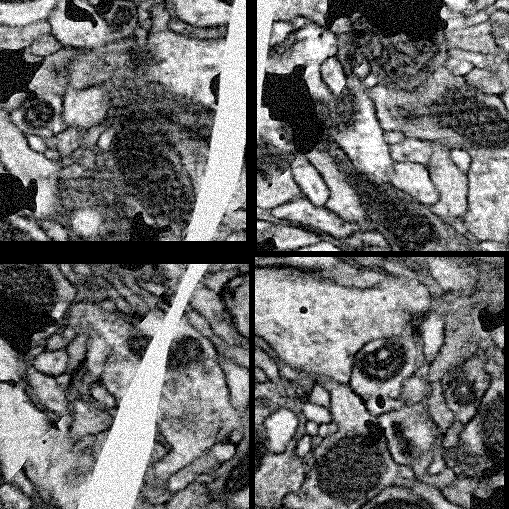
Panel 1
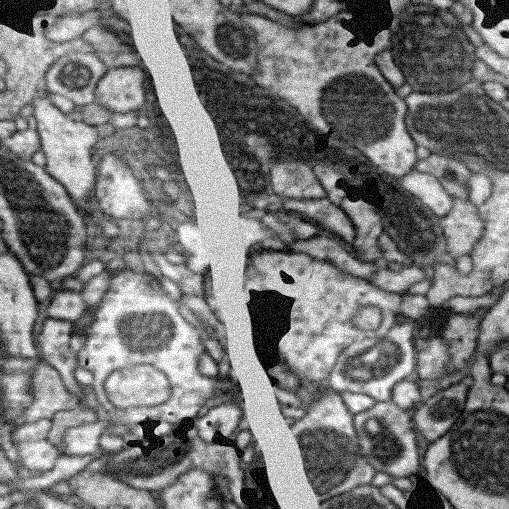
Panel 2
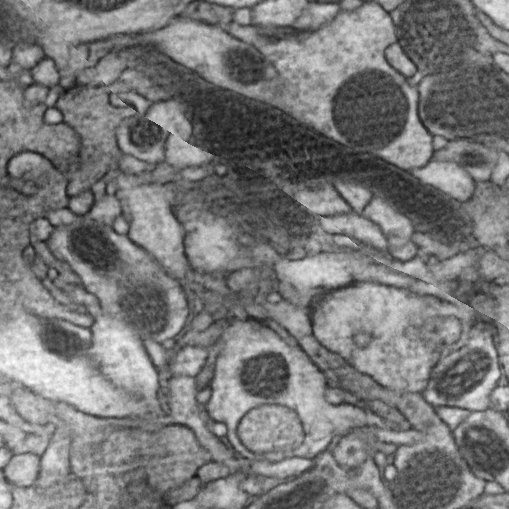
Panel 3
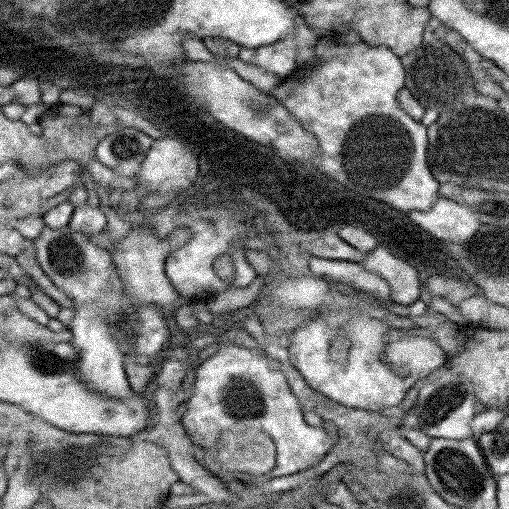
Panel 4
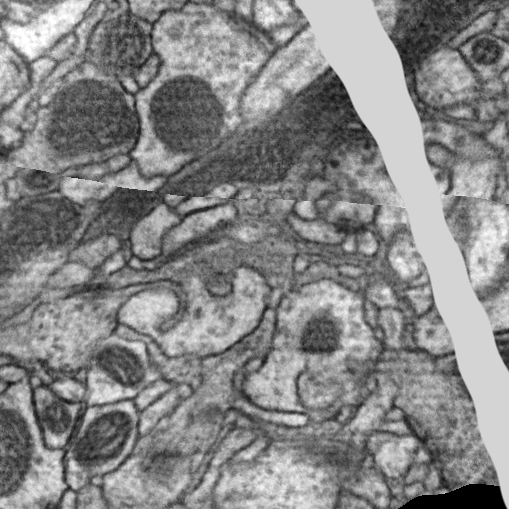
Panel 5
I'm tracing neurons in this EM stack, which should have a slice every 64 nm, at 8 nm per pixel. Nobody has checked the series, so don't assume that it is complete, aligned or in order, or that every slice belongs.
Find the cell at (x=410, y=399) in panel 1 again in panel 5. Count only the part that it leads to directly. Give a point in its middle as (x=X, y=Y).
(x=67, y=388)

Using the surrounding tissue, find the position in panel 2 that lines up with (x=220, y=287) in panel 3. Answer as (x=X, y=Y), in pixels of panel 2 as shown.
(x=122, y=237)

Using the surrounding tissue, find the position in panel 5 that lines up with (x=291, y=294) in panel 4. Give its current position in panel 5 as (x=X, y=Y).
(x=260, y=234)

